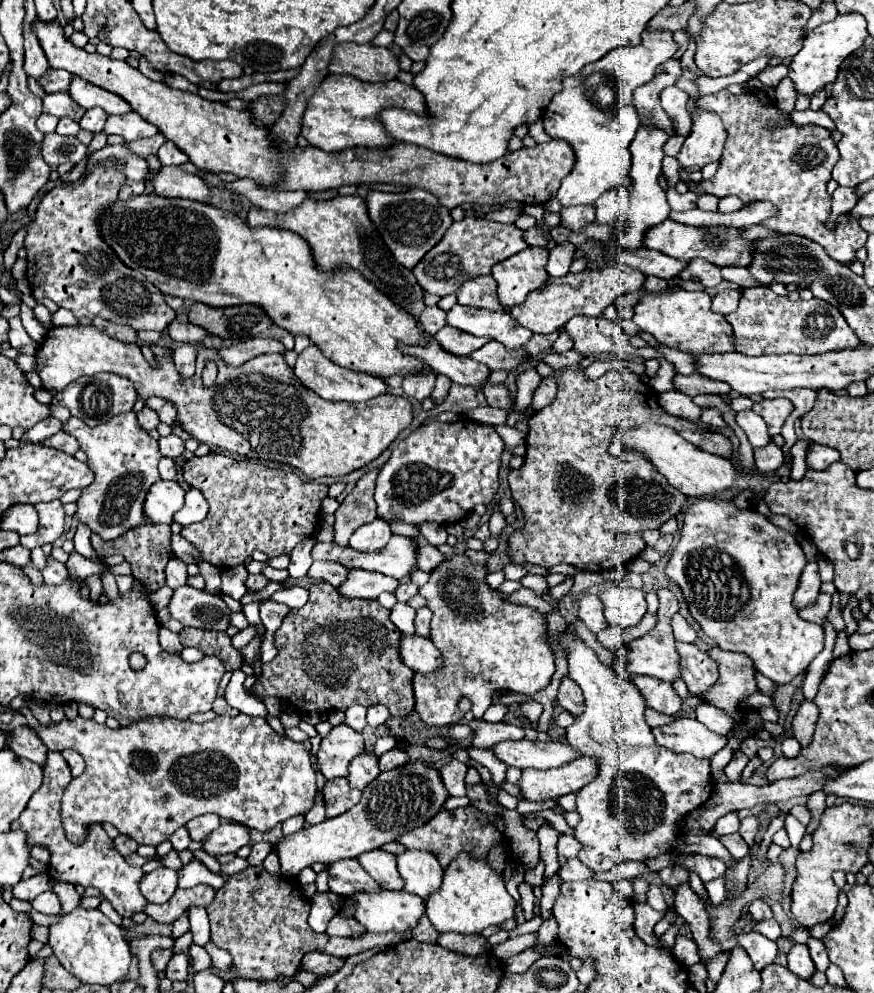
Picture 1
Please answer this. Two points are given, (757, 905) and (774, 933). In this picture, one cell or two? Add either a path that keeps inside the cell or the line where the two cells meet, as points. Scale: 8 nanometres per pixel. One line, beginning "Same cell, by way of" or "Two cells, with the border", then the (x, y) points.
Two cells, with the border (750, 918), (757, 921), (773, 918)

